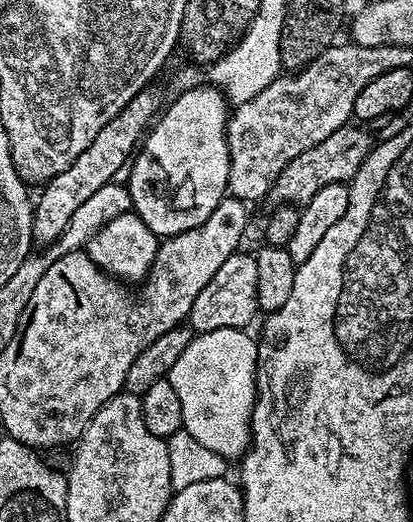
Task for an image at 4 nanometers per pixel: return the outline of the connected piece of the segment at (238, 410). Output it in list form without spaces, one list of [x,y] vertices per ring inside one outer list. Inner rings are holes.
[[[218,328],[205,334],[197,333],[191,344],[174,360],[174,368],[166,375],[168,382],[178,394],[182,404],[182,429],[190,432],[198,444],[218,452],[225,460],[243,459],[250,450],[252,436],[252,408],[258,401],[256,384],[256,344],[257,339],[248,335],[244,328]]]

